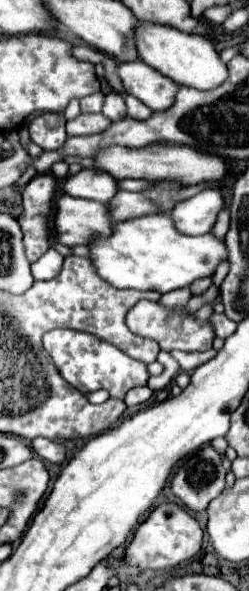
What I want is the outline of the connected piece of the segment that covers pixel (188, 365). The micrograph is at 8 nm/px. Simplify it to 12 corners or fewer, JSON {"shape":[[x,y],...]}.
{"shape":[[172,351],[170,353],[184,371],[194,371],[216,355],[210,351]]}

